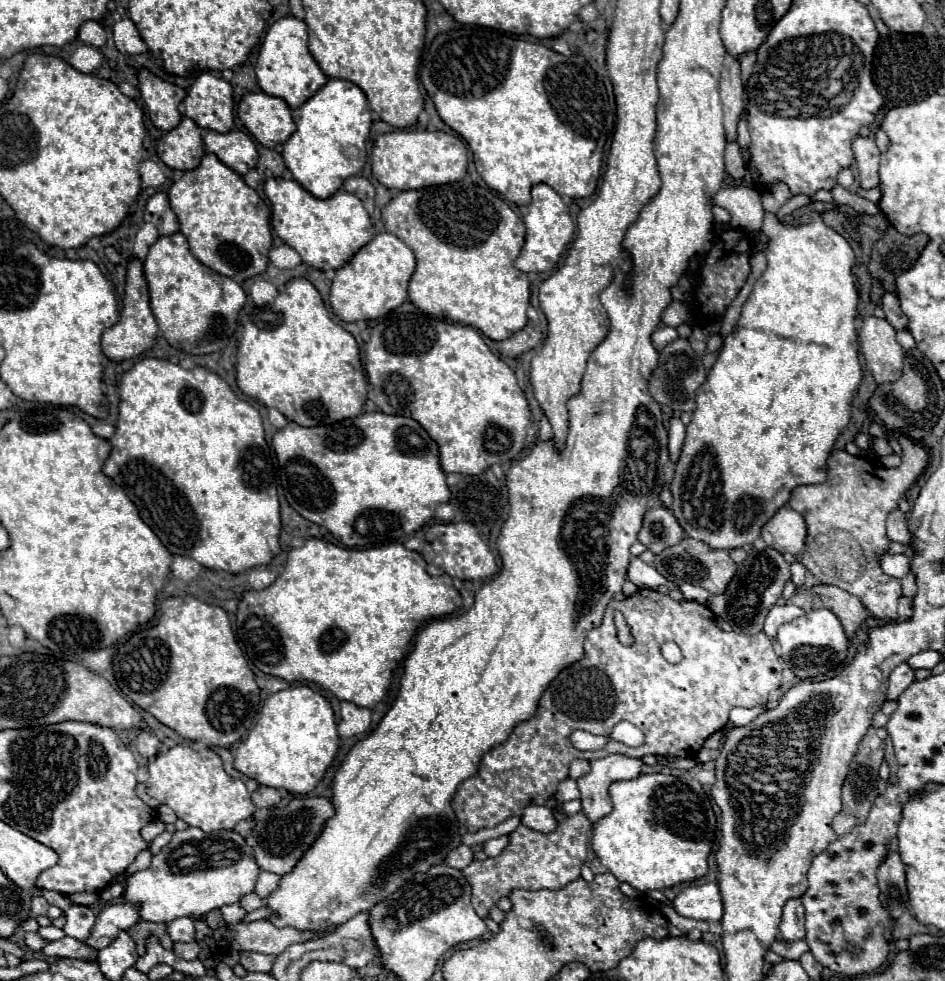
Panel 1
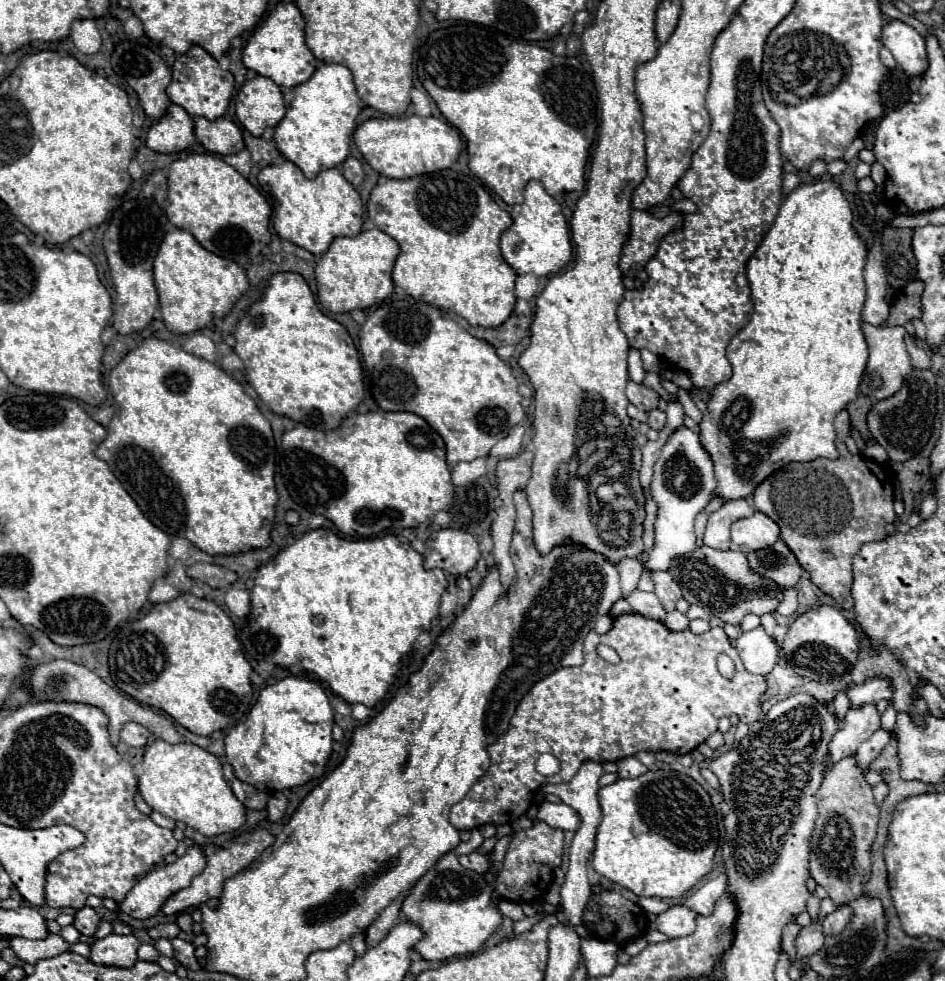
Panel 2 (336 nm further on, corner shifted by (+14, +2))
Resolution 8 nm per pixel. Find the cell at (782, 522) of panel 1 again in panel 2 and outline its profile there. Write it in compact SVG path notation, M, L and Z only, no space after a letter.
M754 512L748 518L740 518L732 524L732 542L744 554L772 546L780 538L778 524L762 512Z

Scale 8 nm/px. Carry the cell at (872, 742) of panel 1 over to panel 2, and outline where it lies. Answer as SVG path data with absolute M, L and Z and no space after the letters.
M850 754L850 758L842 758L828 770L818 790L818 818L810 840L810 874L826 888L836 906L856 900L870 878L870 846L876 836L880 808L864 774L864 770L858 770L856 756Z

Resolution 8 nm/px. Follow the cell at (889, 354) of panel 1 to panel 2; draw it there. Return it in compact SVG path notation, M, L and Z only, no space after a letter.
M864 322L862 332L864 332L866 342L868 342L870 358L868 358L868 364L866 364L862 382L860 382L860 392L866 394L874 402L884 400L900 390L904 376L912 370L910 356L906 352L906 344L904 344L906 330L902 326L870 326Z

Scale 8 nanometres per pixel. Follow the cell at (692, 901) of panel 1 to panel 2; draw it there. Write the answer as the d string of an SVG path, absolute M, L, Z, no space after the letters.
M672 904L666 912L656 916L656 926L668 938L680 938L694 932L696 926L696 912L684 904Z

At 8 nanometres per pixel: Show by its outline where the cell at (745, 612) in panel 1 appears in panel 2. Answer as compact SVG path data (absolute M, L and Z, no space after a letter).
M778 540L776 544L772 544L768 548L748 554L746 558L754 572L762 574L764 578L770 578L772 582L776 582L782 588L796 586L804 572L802 566L798 564L796 556L790 552L790 548L782 540Z

